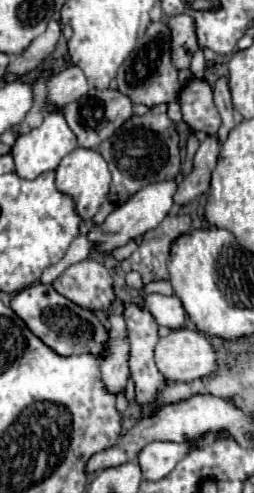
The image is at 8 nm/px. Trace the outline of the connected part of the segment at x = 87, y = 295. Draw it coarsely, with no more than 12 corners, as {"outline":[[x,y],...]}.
{"outline":[[96,259],[70,265],[52,287],[96,311],[114,301],[112,277]]}

